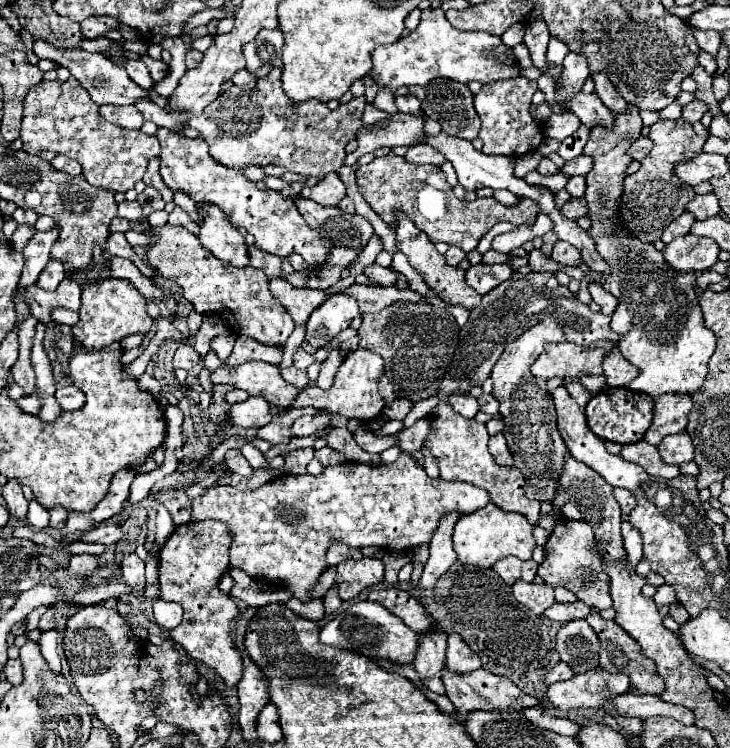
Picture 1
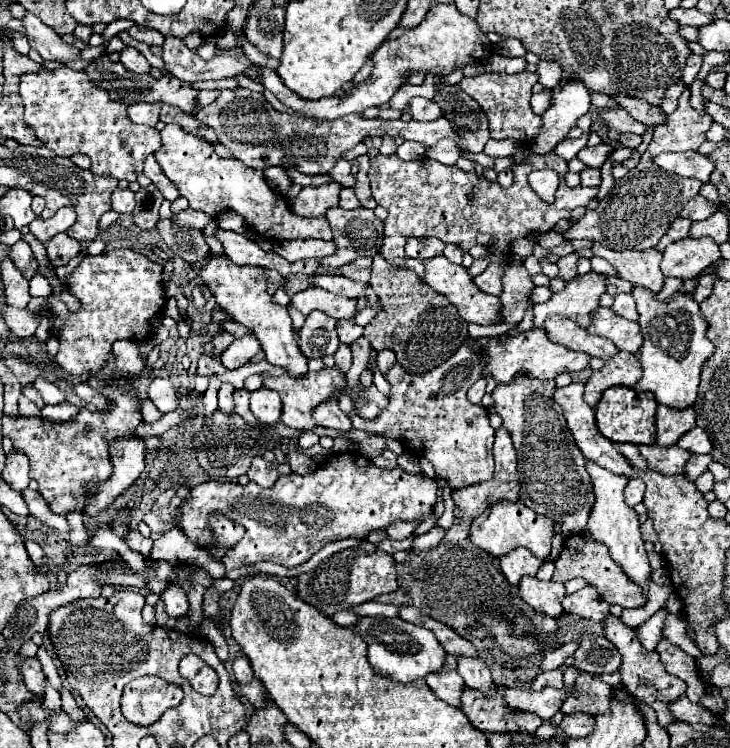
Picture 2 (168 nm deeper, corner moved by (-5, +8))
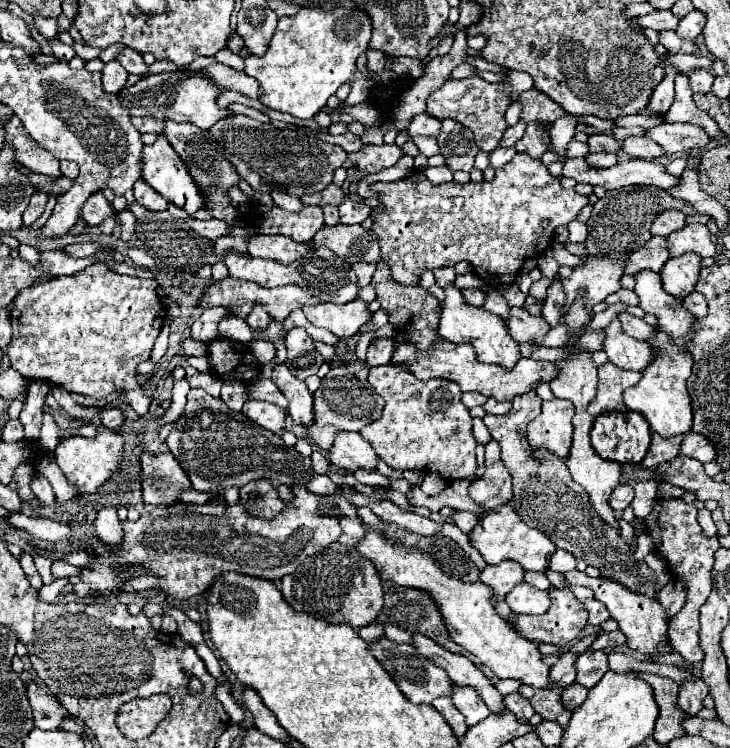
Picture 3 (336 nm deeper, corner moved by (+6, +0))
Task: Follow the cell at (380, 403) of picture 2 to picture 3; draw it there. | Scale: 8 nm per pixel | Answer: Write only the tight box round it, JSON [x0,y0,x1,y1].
[308,368,384,450]

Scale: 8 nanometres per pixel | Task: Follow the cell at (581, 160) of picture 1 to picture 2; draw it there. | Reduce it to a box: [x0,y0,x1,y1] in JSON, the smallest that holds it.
[577,142,611,168]

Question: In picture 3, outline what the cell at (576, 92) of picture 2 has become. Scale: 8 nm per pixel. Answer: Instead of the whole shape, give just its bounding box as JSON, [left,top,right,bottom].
[514,122,546,158]

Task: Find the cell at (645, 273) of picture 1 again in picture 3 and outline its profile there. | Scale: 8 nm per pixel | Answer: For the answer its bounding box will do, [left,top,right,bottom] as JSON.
[624,332,694,438]

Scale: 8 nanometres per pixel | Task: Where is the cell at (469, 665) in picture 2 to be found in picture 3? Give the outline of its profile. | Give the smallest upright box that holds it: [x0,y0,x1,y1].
[452,686,490,726]

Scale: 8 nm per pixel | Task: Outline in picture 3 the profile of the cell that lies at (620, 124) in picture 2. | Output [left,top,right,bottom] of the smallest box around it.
[622,136,664,160]

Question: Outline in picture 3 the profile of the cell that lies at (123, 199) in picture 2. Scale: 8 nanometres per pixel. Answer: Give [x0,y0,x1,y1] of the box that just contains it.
[80,192,114,226]

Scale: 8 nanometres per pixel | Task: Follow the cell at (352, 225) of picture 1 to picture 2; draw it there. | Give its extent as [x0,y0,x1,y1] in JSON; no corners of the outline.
[327,208,383,268]

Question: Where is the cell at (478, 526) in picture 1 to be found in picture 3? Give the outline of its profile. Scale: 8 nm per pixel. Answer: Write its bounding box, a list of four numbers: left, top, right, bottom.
[470,504,556,572]

